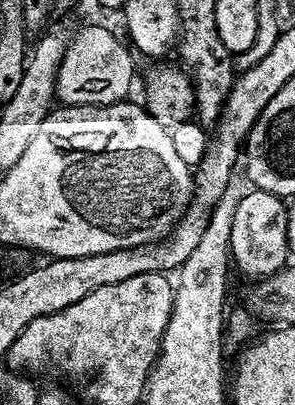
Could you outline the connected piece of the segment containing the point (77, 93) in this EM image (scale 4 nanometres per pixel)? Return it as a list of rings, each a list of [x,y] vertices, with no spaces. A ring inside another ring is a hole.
[[[109,25],[84,27],[79,34],[75,33],[71,37],[70,46],[64,52],[64,60],[58,69],[57,101],[68,106],[107,106],[123,101],[129,95],[126,93],[134,82],[133,57],[135,58],[135,55],[131,47],[123,39],[116,37]]]

